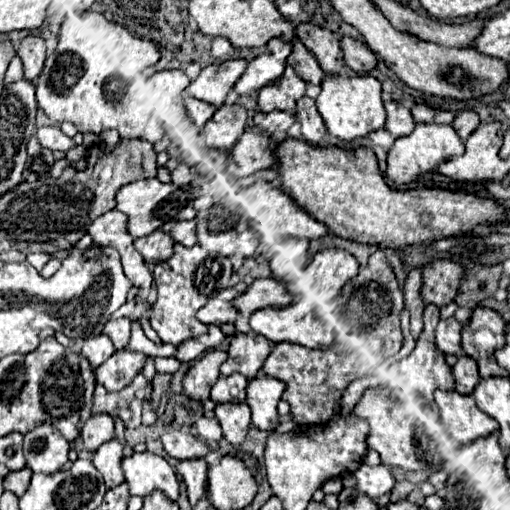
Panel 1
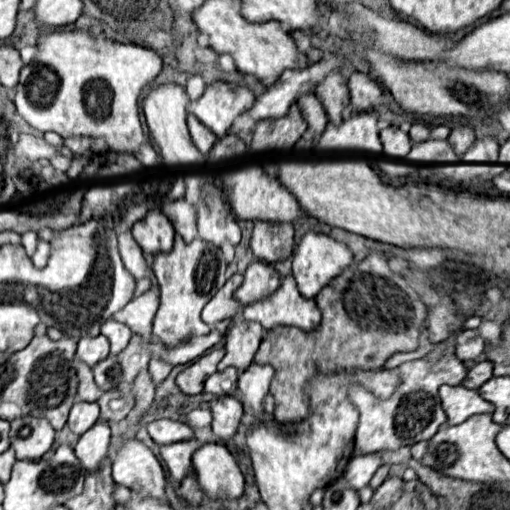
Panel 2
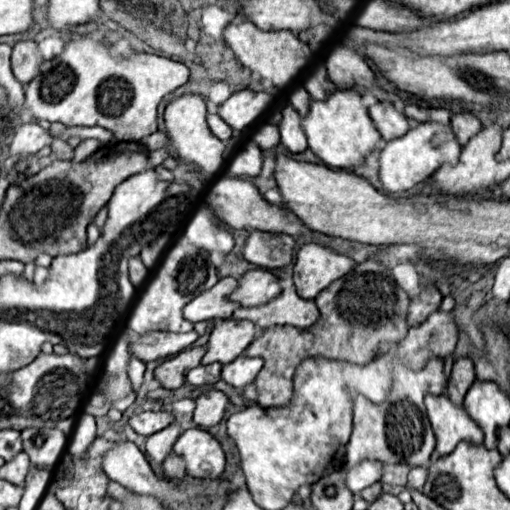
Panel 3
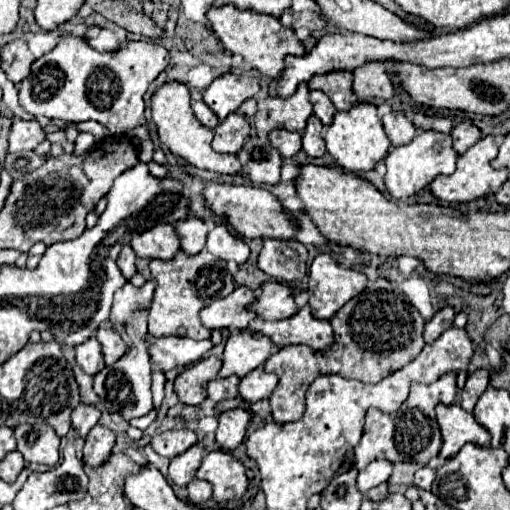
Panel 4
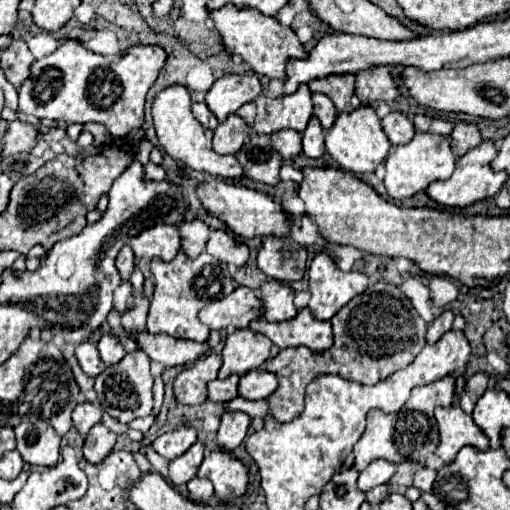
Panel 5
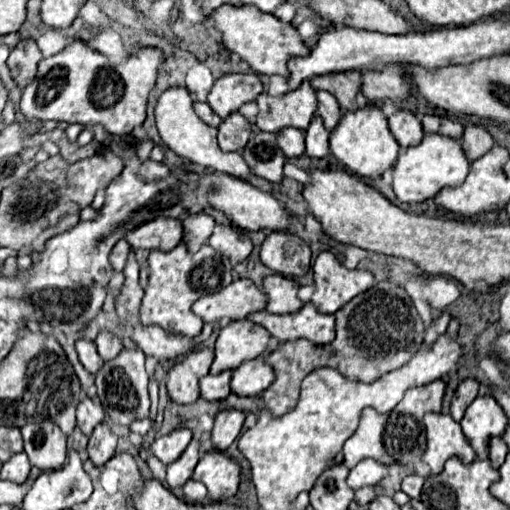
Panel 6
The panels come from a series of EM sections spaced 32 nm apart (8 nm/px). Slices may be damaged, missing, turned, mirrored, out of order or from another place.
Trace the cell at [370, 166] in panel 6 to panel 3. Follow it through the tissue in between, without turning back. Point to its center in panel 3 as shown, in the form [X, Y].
[340, 134]

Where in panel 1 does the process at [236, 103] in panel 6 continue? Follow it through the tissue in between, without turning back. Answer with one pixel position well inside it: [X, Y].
[216, 81]

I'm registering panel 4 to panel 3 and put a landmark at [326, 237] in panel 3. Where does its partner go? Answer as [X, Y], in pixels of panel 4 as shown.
[339, 248]

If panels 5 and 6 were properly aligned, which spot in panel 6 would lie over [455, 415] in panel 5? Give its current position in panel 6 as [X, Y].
[444, 422]

